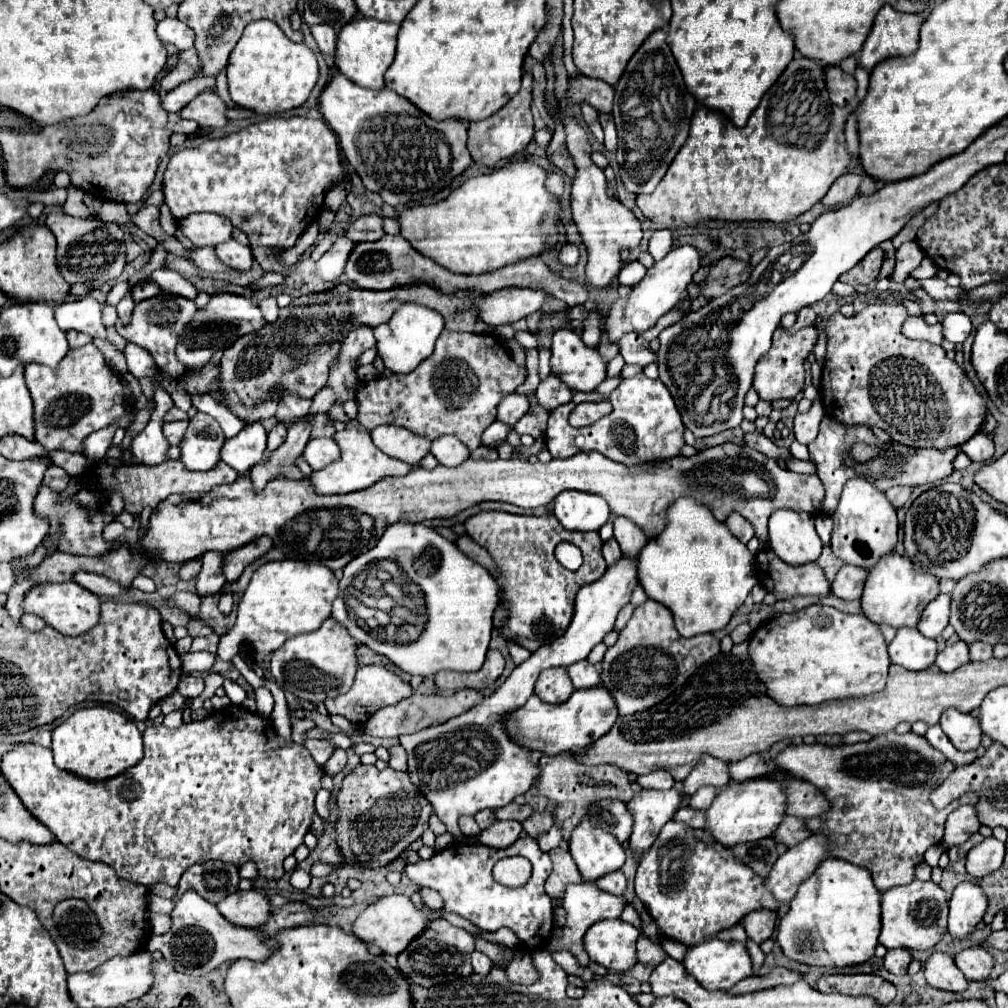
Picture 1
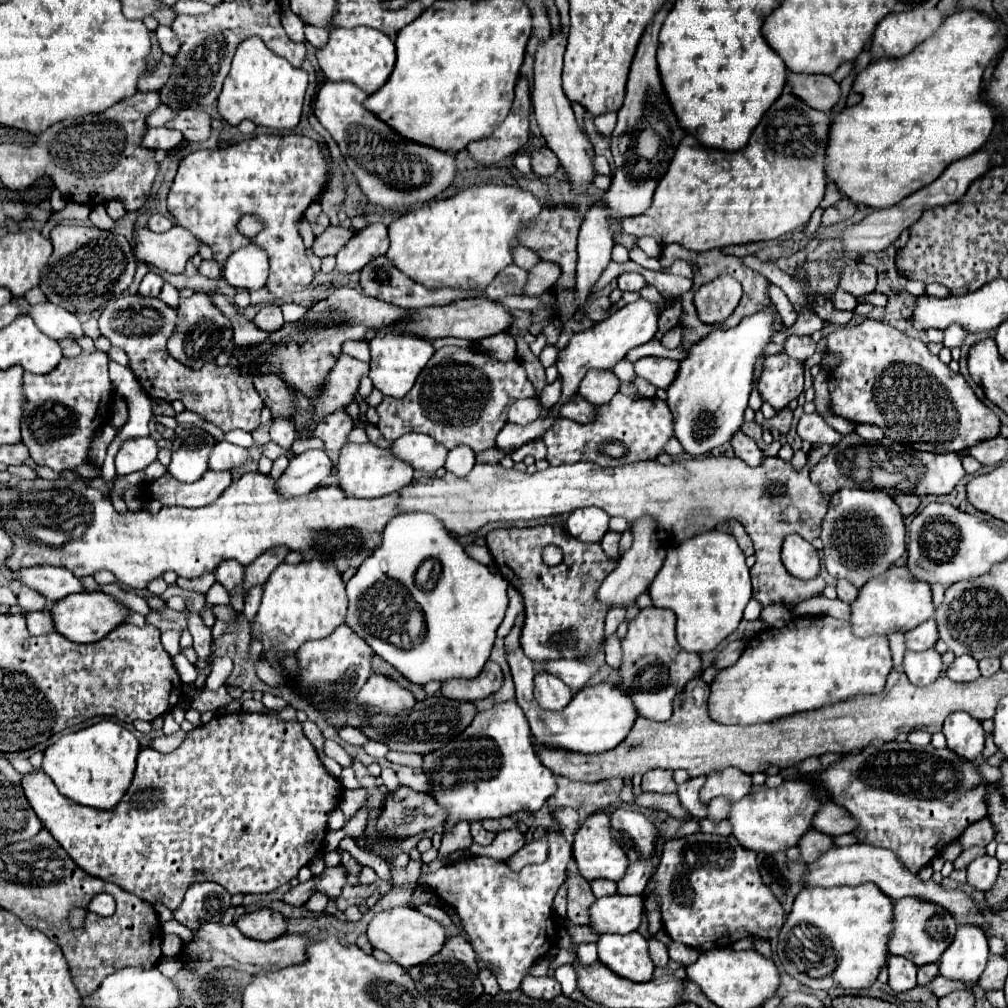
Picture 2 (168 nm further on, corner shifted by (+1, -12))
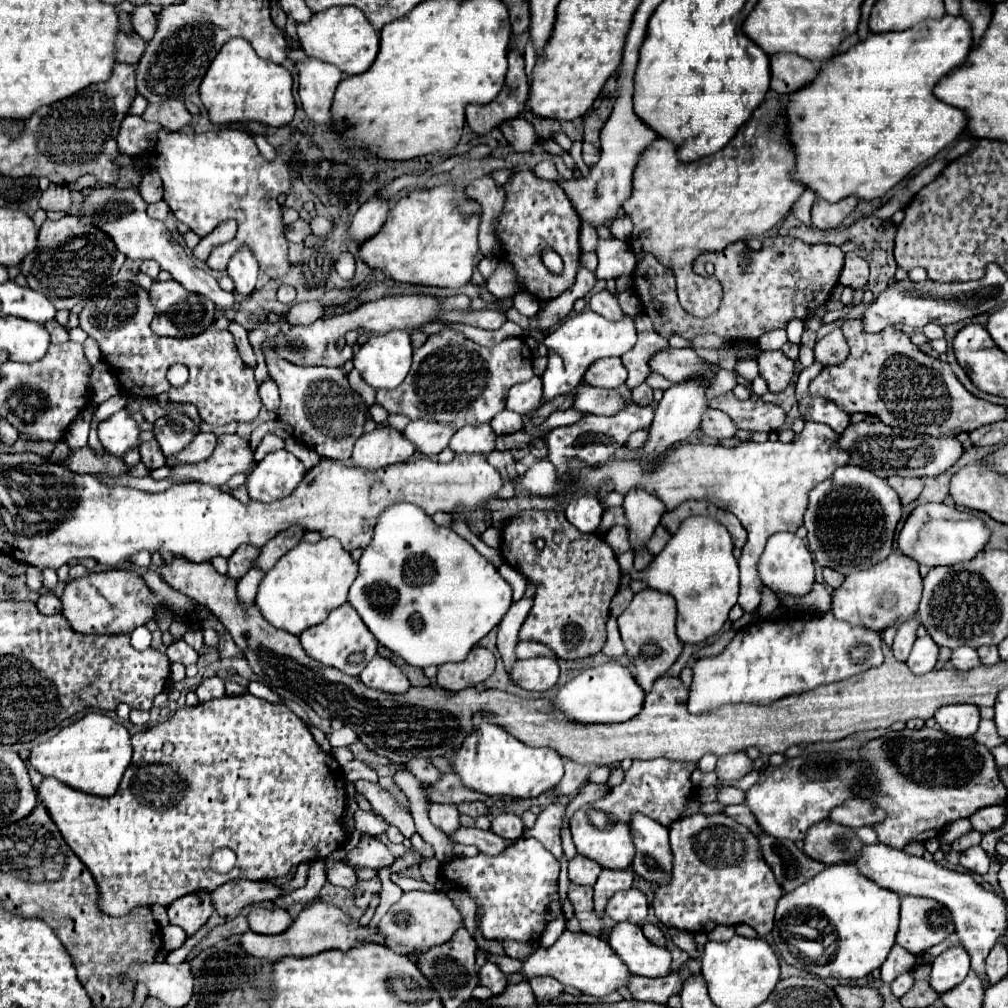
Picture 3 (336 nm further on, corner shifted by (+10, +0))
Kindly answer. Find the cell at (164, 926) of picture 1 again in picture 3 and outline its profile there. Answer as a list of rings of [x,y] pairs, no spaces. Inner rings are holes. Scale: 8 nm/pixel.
[[[167,925],[163,927],[163,949],[165,951],[173,951],[177,947],[181,947],[185,943],[185,931],[181,927],[175,925]]]

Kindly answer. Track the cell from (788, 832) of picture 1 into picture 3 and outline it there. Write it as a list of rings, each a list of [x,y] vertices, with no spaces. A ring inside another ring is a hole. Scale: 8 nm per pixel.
[[[829,819],[811,825],[803,839],[803,851],[825,865],[849,861],[857,849],[861,849],[861,841],[855,837],[853,829],[837,825]]]

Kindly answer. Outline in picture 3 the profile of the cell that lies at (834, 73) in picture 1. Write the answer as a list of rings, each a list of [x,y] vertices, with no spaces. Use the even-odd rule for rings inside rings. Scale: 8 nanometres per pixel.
[[[793,53],[771,55],[771,89],[775,93],[795,93],[817,77],[817,69],[809,59]]]

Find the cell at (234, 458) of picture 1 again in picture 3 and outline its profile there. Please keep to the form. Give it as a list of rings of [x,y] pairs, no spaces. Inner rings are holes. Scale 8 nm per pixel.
[[[201,431],[193,439],[193,445],[189,445],[189,449],[185,449],[185,453],[181,453],[181,457],[177,457],[177,461],[167,461],[167,465],[177,465],[181,461],[185,461],[185,463],[205,461],[207,457],[211,457],[215,447],[217,447],[217,435]]]

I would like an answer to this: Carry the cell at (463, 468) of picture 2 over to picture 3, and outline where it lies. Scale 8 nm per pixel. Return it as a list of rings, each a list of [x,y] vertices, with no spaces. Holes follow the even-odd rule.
[[[489,425],[465,427],[455,431],[449,449],[453,453],[491,453],[495,449],[495,433]]]

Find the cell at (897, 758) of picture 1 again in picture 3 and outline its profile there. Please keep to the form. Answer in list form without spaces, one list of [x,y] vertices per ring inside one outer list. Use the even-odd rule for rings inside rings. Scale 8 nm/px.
[[[903,729],[885,737],[871,739],[861,747],[861,759],[867,763],[869,775],[877,777],[871,791],[871,803],[885,811],[885,819],[873,829],[881,843],[903,849],[911,841],[925,843],[945,829],[949,823],[971,817],[987,805],[1007,803],[1007,789],[999,781],[997,765],[991,751],[973,739],[949,737],[939,729]],[[981,783],[993,783],[989,791],[973,791]]]

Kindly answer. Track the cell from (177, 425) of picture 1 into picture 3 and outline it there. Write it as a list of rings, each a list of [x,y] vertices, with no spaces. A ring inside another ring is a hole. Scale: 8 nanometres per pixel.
[[[155,439],[141,443],[139,453],[141,453],[141,461],[147,465],[147,469],[157,469],[157,467],[165,465],[165,455],[161,453]]]

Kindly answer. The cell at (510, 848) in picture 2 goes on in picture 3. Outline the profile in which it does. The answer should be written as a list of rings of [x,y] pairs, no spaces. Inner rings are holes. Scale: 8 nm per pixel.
[[[501,813],[491,823],[491,831],[505,839],[519,839],[523,835],[523,829],[525,829],[525,825],[523,825],[521,817],[511,815],[511,813]]]

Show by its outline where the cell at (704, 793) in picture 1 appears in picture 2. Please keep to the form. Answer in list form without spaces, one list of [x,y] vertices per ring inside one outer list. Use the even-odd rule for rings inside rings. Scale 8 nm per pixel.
[[[716,797],[714,801],[708,803],[708,819],[714,819],[714,821],[728,819],[728,815],[730,815],[730,805],[732,805],[730,799]]]

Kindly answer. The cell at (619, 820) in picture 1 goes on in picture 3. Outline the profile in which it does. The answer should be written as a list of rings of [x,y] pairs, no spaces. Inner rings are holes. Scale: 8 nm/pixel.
[[[633,813],[629,829],[635,845],[635,857],[631,865],[633,871],[643,879],[655,883],[669,881],[669,869],[673,857],[671,857],[667,827],[659,825],[647,815]]]

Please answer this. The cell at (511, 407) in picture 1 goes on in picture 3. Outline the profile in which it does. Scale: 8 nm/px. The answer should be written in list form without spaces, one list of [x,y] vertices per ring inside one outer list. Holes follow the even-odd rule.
[[[533,377],[509,389],[507,409],[517,413],[529,413],[539,405],[539,399],[541,399],[541,379]]]

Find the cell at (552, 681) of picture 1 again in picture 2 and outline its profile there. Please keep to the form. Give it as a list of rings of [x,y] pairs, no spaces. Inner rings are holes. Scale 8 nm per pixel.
[[[538,673],[534,677],[534,699],[542,709],[560,711],[570,703],[572,689],[566,687],[564,681],[558,681],[554,675]]]

